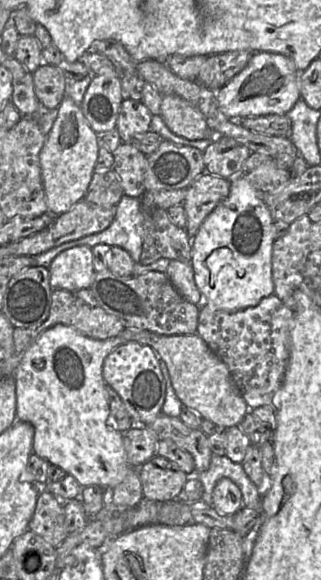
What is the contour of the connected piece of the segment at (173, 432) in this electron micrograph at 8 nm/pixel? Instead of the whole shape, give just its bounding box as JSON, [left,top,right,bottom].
[147,412,213,473]

